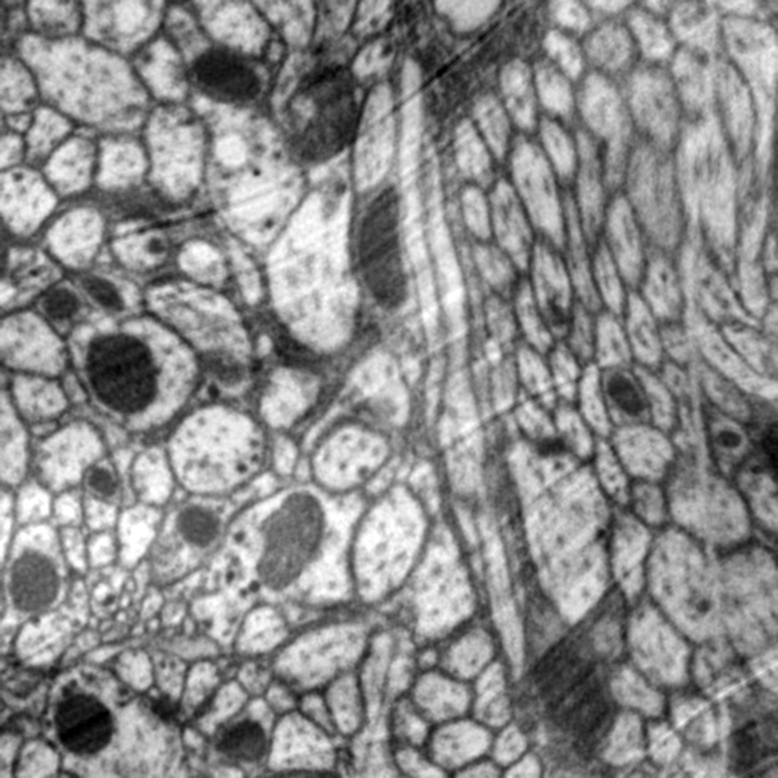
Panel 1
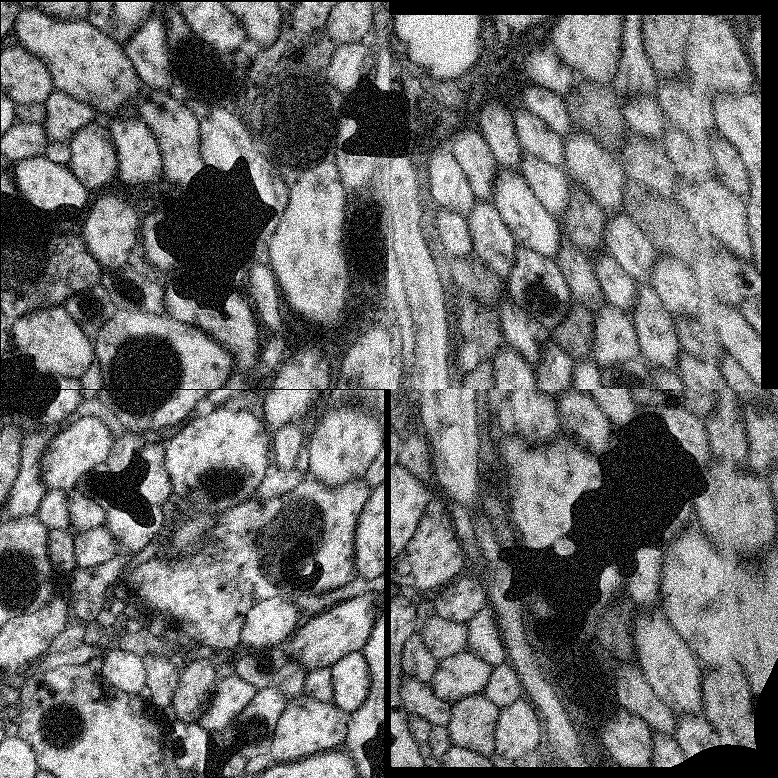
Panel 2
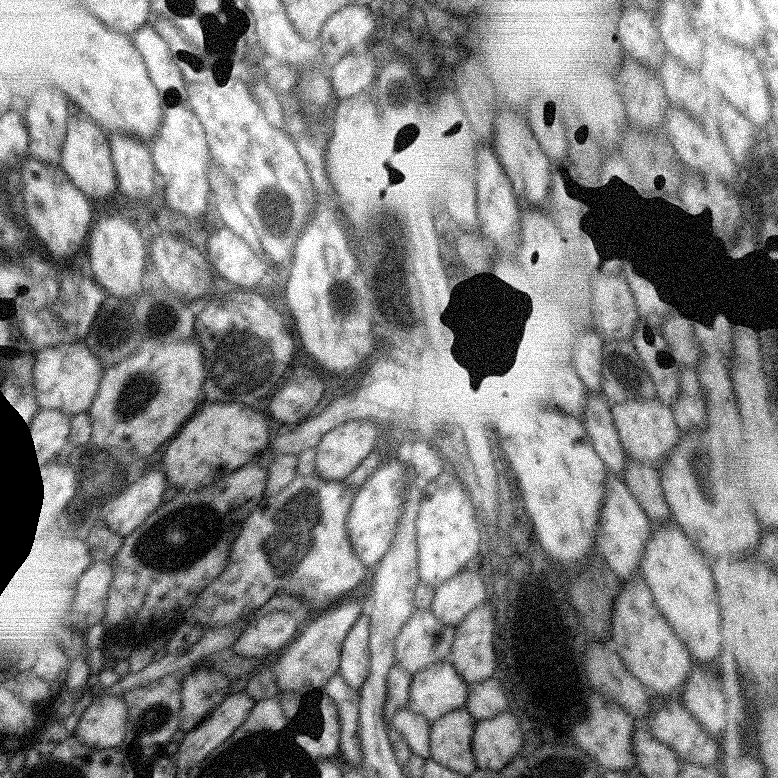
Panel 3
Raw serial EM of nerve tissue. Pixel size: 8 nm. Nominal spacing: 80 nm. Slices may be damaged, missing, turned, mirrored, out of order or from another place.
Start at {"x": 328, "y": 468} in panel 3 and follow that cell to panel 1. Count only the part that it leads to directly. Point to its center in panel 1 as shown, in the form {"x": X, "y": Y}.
{"x": 350, "y": 453}

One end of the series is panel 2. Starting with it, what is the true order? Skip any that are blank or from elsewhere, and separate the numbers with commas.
2, 1, 3

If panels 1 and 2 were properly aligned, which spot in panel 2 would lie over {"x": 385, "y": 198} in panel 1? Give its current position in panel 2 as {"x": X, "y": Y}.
{"x": 372, "y": 199}

